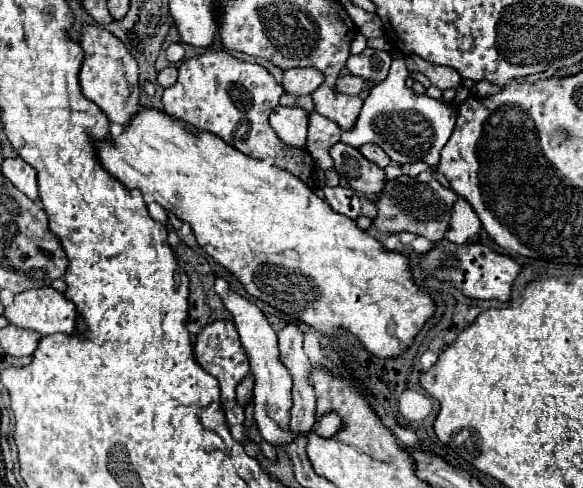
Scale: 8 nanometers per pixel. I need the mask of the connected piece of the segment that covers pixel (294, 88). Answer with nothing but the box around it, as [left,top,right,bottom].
[283,68,323,94]

